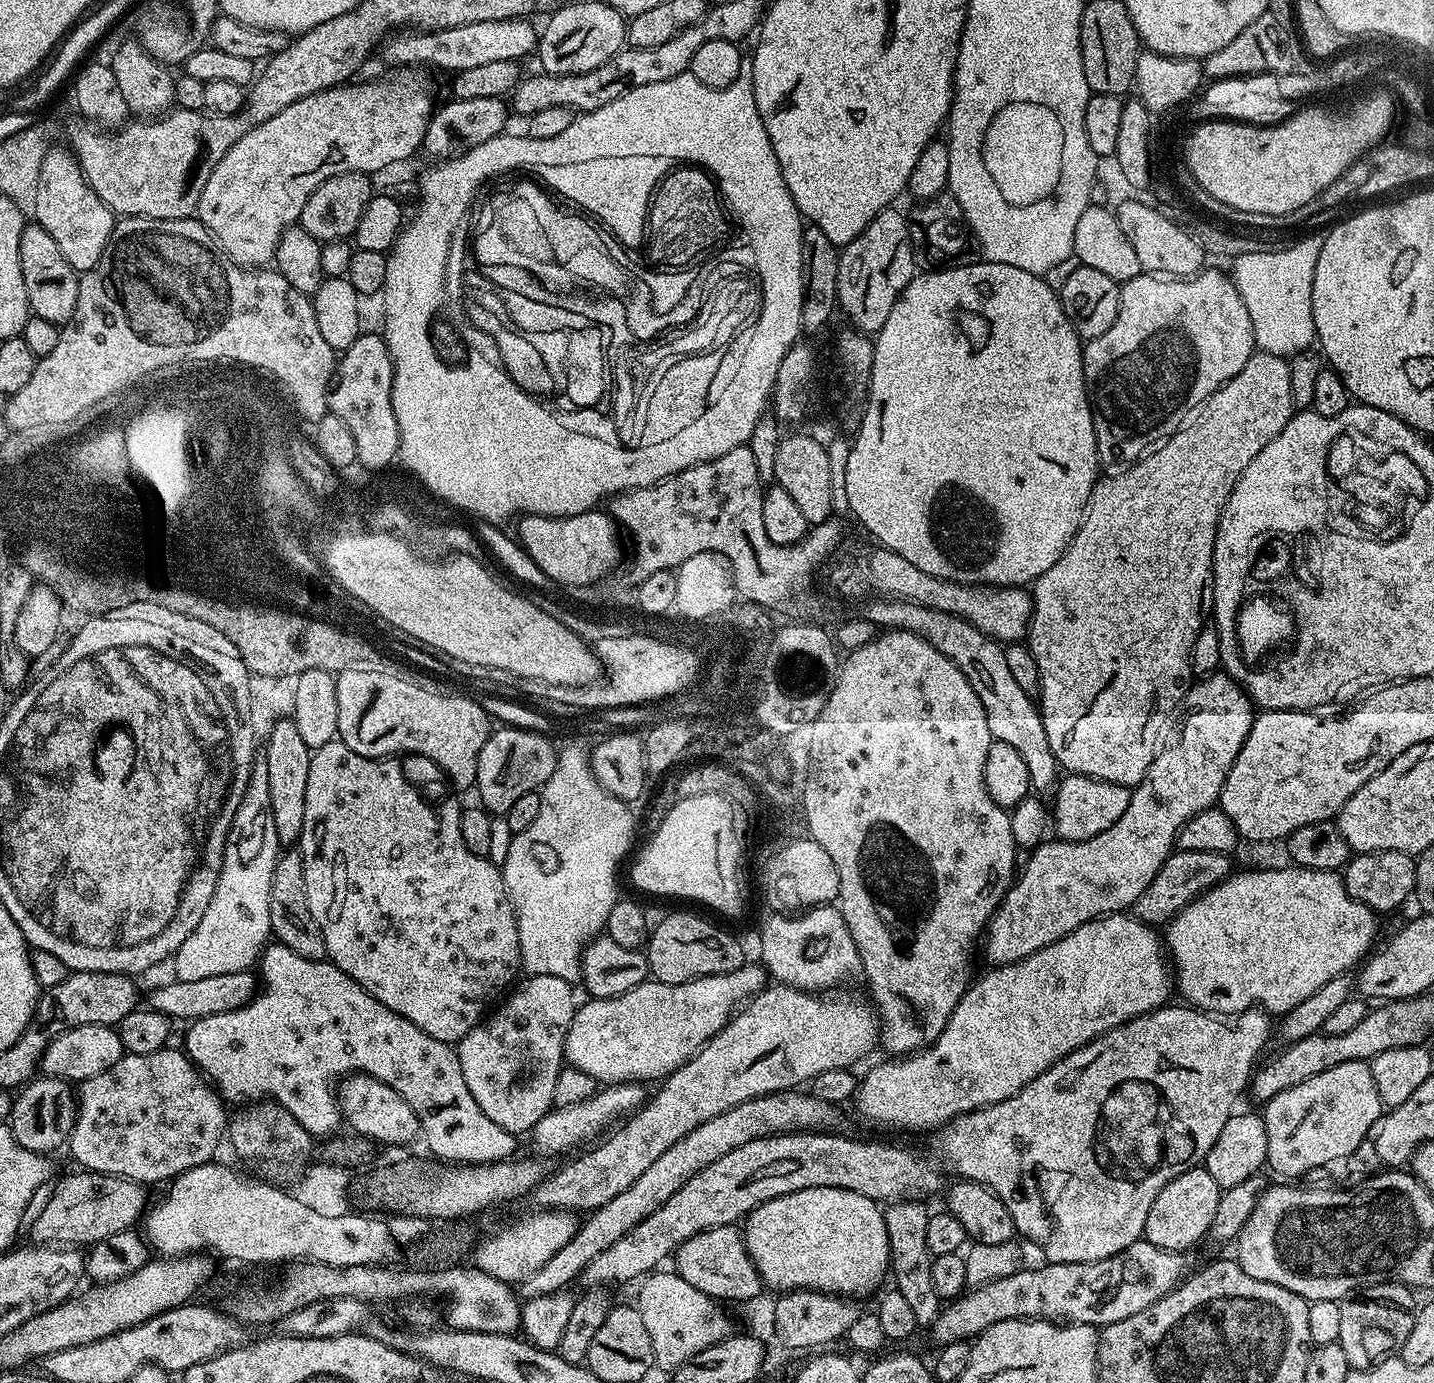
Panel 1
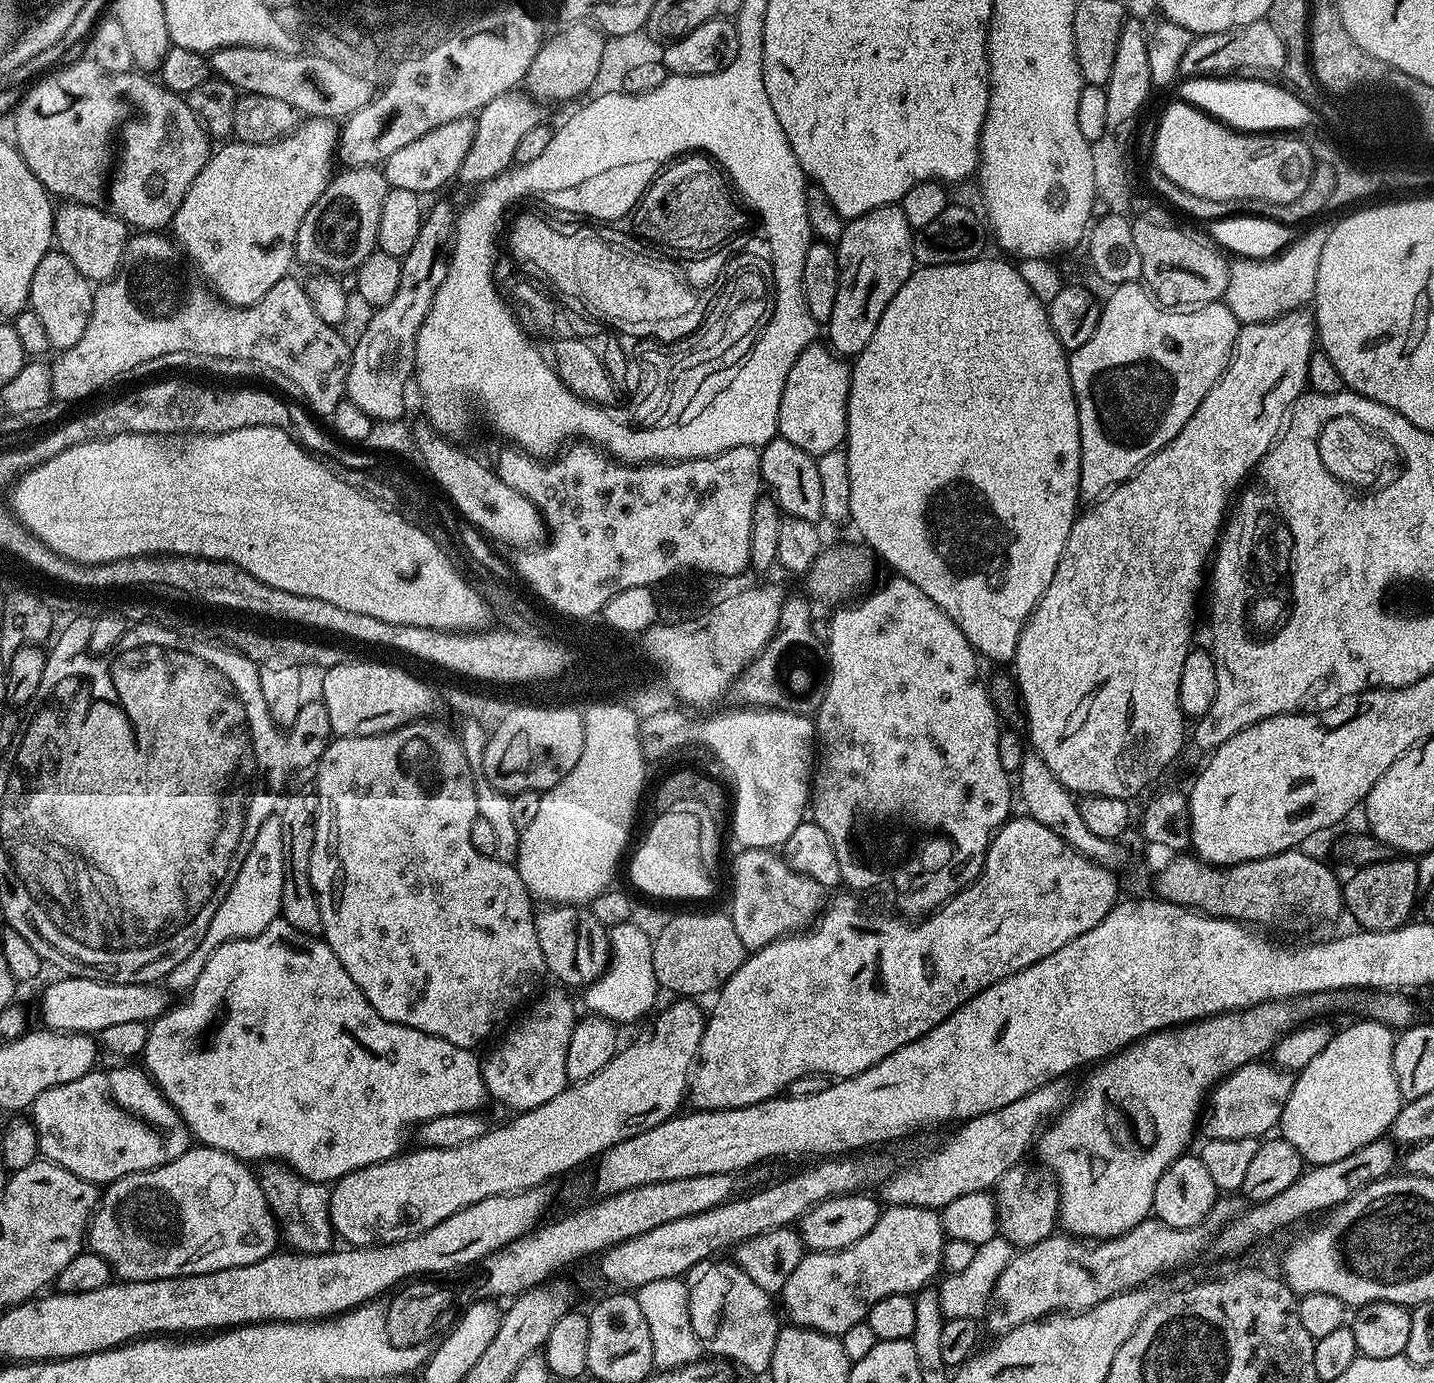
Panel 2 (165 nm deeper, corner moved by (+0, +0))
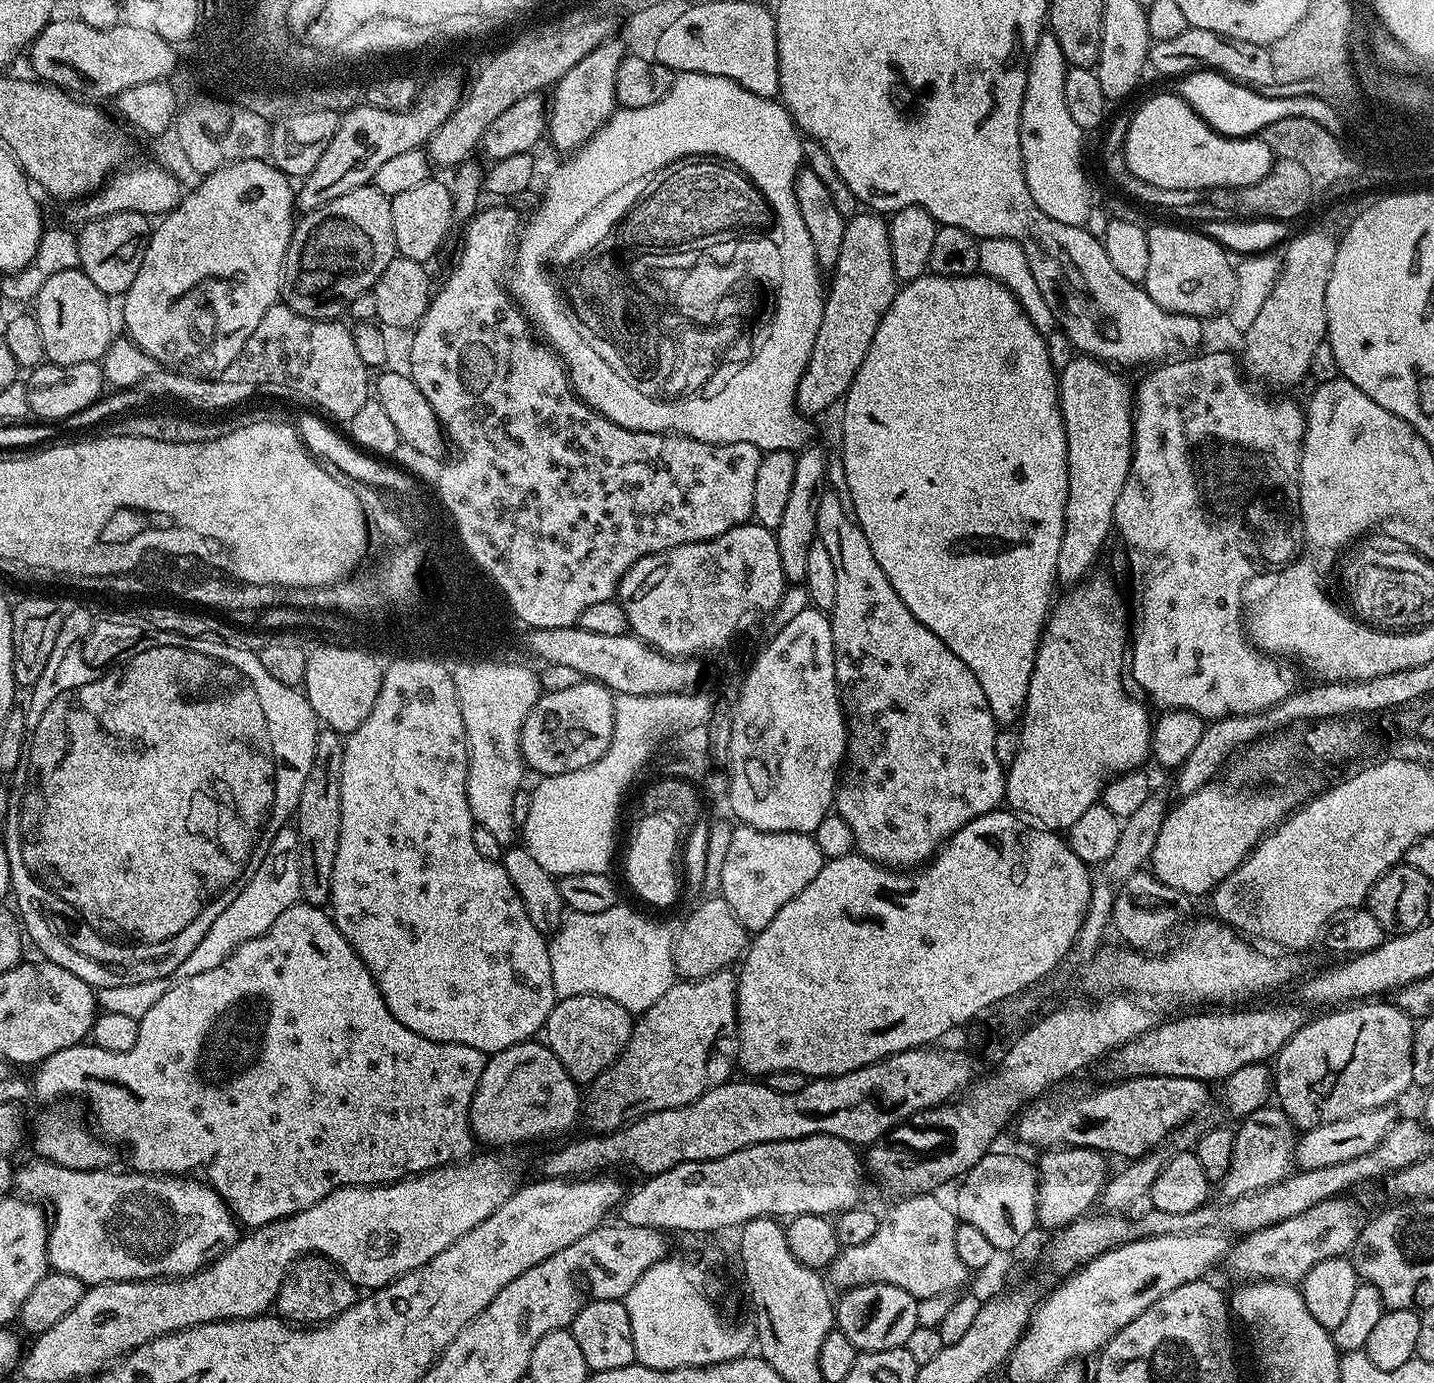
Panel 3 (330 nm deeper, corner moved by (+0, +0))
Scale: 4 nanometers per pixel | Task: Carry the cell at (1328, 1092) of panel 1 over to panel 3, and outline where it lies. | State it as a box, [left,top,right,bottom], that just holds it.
[1274,1002,1414,1130]

